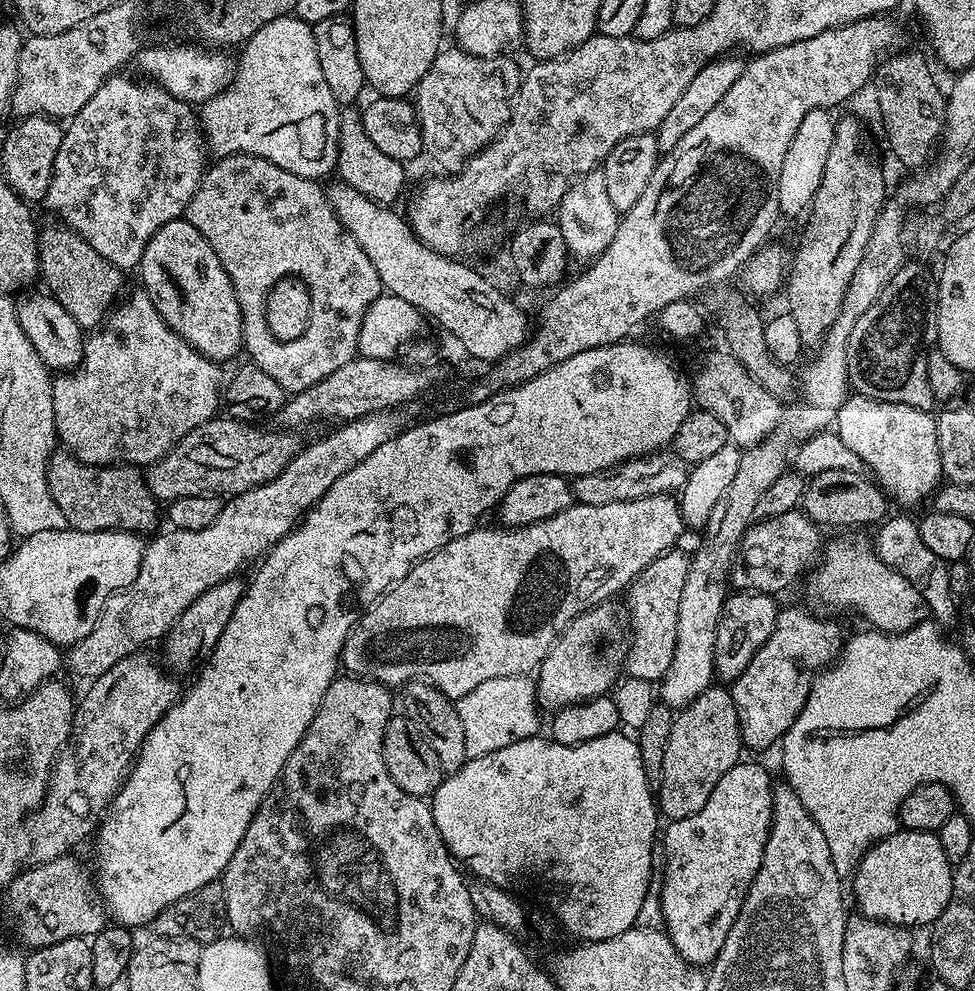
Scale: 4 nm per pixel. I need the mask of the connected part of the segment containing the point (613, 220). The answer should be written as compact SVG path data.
M603 171L588 172L579 180L573 181L560 200L556 211L556 223L562 230L569 255L576 261L591 262L605 252L617 234L620 213L607 193Z

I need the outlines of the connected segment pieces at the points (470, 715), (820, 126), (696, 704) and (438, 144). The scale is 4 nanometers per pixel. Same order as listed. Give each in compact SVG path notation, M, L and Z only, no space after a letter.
M531 675L490 678L479 686L474 686L474 690L455 701L455 705L458 718L462 718L469 757L502 750L502 746L510 746L541 731L542 709L536 698L536 681Z
M828 108L810 110L810 114L802 118L789 148L786 149L782 175L778 178L778 206L785 217L803 217L811 209L812 199L818 194L818 186L822 186L826 158L829 157L830 148L834 145L837 123L830 113Z
M713 686L708 688L694 702L675 713L670 726L670 742L666 742L666 758L662 758L662 778L658 785L658 808L661 813L668 815L669 821L690 818L706 806L706 798L714 794L714 786L718 786L722 774L736 764L741 763L742 741L740 739L740 723L738 710L734 706L734 698L727 687Z
M445 47L434 58L434 62L430 66L430 70L426 70L426 74L421 78L420 83L414 89L414 107L416 117L420 123L420 133L422 134L422 142L424 143L424 152L427 155L432 155L442 167L448 168L444 170L459 170L464 167L464 163L471 158L475 152L480 152L487 146L494 137L504 129L504 125L508 123L508 115L512 113L510 101L515 97L516 91L520 89L520 81L522 79L522 68L519 68L514 61L511 60L511 55L501 54L499 56L469 56L466 52L461 52L459 47Z

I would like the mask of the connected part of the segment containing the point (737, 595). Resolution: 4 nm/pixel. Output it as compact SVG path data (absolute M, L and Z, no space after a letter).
M733 591L724 602L724 609L718 622L718 634L714 638L714 666L716 676L731 682L740 677L742 670L750 666L750 658L758 654L758 650L770 638L774 630L778 604L771 595L764 592Z

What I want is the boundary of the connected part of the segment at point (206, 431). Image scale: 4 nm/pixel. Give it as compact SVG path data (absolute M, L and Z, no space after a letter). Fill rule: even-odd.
M213 418L202 422L182 442L175 444L163 458L154 464L147 465L146 479L148 489L160 502L171 502L178 498L190 498L191 496L202 496L205 494L219 494L224 498L231 498L240 492L250 490L254 486L262 486L278 474L282 474L284 467L289 464L300 453L302 440L299 440L297 433L292 430L277 430L272 428L260 428L264 426L253 426L243 420L231 418Z

